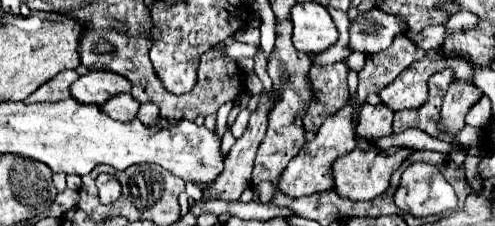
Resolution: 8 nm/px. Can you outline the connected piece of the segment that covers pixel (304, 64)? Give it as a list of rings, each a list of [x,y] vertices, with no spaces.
[[[290,20],[276,22],[276,44],[268,58],[268,74],[282,96],[276,102],[276,106],[268,118],[268,132],[260,144],[256,160],[254,160],[254,172],[252,172],[254,186],[264,180],[270,180],[272,184],[276,184],[280,178],[280,172],[286,168],[286,164],[292,160],[292,156],[296,156],[302,150],[302,146],[306,142],[304,130],[302,130],[302,116],[306,112],[308,102],[312,100],[312,90],[308,88],[308,80],[306,80],[308,66],[312,66],[312,62],[308,62],[308,56],[304,56],[302,52],[296,52],[294,44],[292,44],[292,22]]]

